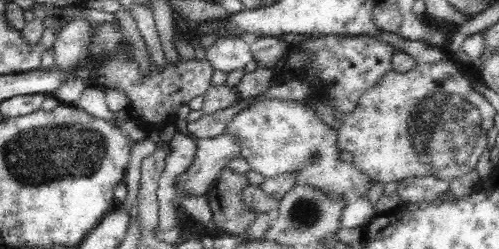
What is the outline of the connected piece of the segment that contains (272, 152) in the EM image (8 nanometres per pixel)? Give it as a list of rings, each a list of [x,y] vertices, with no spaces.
[[[267,98],[235,116],[224,135],[231,135],[241,143],[241,157],[248,161],[252,171],[260,173],[265,180],[293,173],[297,175],[296,184],[316,187],[333,199],[366,199],[374,180],[360,172],[354,163],[340,160],[342,152],[336,146],[337,129],[324,124],[315,111],[299,101]]]

